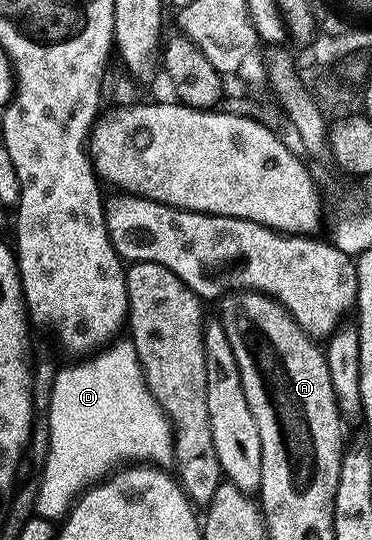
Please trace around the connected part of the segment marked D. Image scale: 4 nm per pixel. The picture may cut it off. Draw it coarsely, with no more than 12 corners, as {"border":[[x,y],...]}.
{"border":[[134,344],[57,369],[36,497],[63,519],[125,464],[173,461]]}

